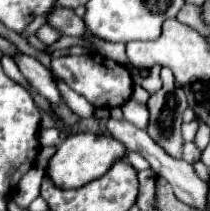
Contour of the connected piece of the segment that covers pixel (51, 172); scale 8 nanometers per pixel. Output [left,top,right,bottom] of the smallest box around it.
[46,133,126,189]

